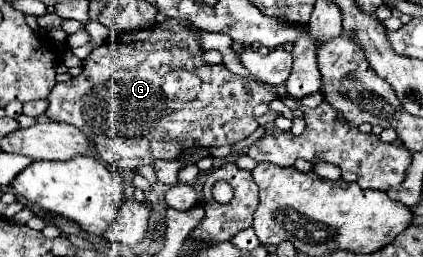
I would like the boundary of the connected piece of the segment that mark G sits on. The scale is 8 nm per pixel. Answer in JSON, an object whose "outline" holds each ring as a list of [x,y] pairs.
{"outline":[[[168,19],[166,23],[158,23],[142,31],[118,35],[114,43],[96,47],[88,55],[82,75],[68,83],[58,83],[50,91],[50,105],[44,115],[52,121],[70,123],[84,131],[94,141],[100,157],[112,167],[134,169],[138,165],[152,165],[158,159],[172,161],[192,147],[214,149],[246,139],[258,129],[254,107],[258,103],[272,103],[278,99],[276,87],[240,77],[224,65],[206,65],[202,61],[204,51],[196,37],[188,33],[188,25],[190,23],[186,21]]]}

